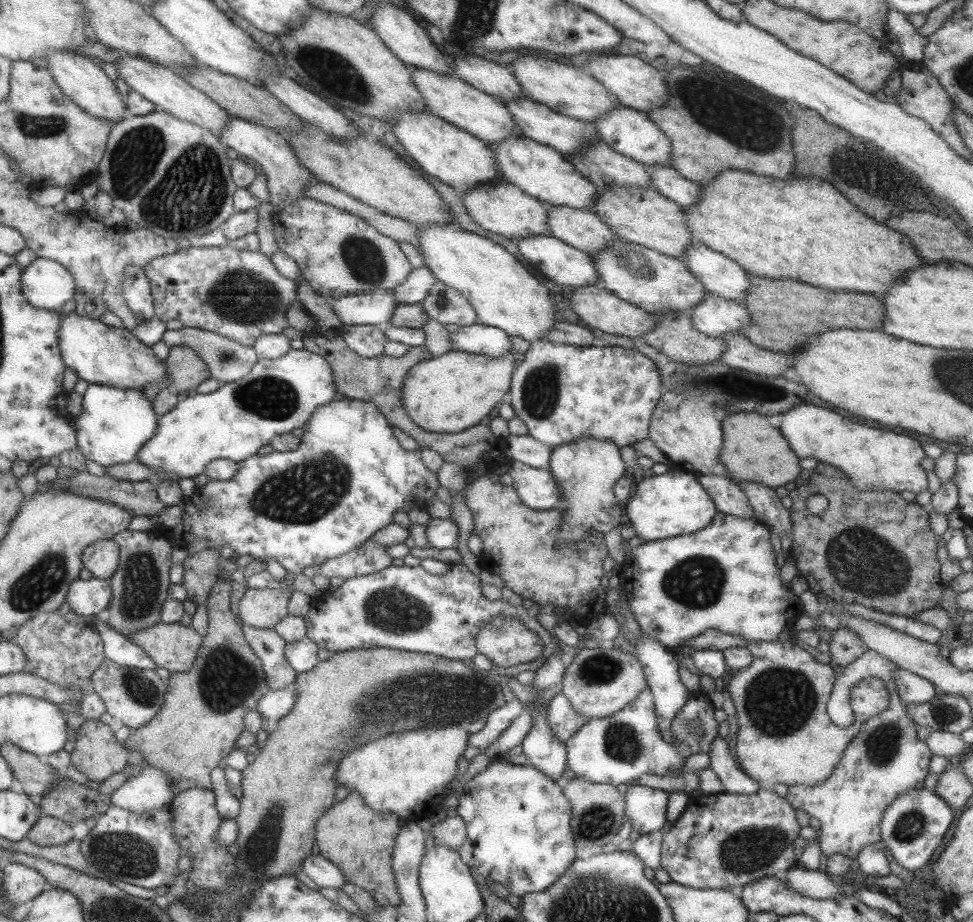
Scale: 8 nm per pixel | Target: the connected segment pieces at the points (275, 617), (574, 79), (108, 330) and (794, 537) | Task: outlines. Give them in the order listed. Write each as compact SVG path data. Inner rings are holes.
M247 588L235 609L243 623L254 628L271 628L289 615L288 603L291 594L271 589Z
M518 56L509 67L514 79L520 82L525 97L548 106L557 114L590 123L621 106L614 94L595 80L581 65L566 66L541 56Z
M75 311L60 316L58 344L62 360L80 379L121 389L143 389L154 383L171 386L165 362L154 354L152 347L142 344L132 331L107 326L100 320L79 316Z
M818 462L817 467L813 470L812 474L812 490L802 490L802 492L794 492L791 487L789 488L789 496L792 500L792 506L789 511L792 516L793 532L791 533L790 543L786 549L792 550L792 556L796 558L796 565L798 571L805 576L808 582L810 591L814 594L825 595L838 604L854 603L857 605L864 605L870 609L882 611L883 613L902 615L902 616L916 616L919 612L934 608L941 603L943 592L945 589L940 577L940 562L937 560L937 549L939 548L940 540L933 534L929 524L929 508L919 505L914 500L906 501L899 492L891 491L888 489L870 489L867 491L860 491L850 483L850 477L846 477L846 473L834 467L834 465L827 465L824 462ZM810 494L822 494L828 498L830 505L821 516L813 516L808 509L804 500Z

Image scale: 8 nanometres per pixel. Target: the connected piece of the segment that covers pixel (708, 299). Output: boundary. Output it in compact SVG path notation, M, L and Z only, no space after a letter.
M706 292L706 297L694 306L689 318L696 330L712 338L722 338L722 334L742 332L742 327L750 325L750 310L742 301L728 300Z

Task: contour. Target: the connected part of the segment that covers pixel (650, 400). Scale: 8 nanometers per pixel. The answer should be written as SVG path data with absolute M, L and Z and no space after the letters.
M542 338L530 342L524 356L514 370L509 394L516 416L525 422L531 437L552 448L584 437L610 441L620 448L649 435L652 413L664 388L660 370L645 354L623 346L576 346Z

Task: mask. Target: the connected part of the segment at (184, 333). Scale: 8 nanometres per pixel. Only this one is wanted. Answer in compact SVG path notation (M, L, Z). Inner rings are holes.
M183 327L178 330L166 329L166 332L162 335L162 342L165 342L169 347L182 345L192 348L206 363L206 366L208 366L211 377L216 378L220 383L234 382L234 380L244 378L259 359L253 347L244 346L221 334L199 328Z

